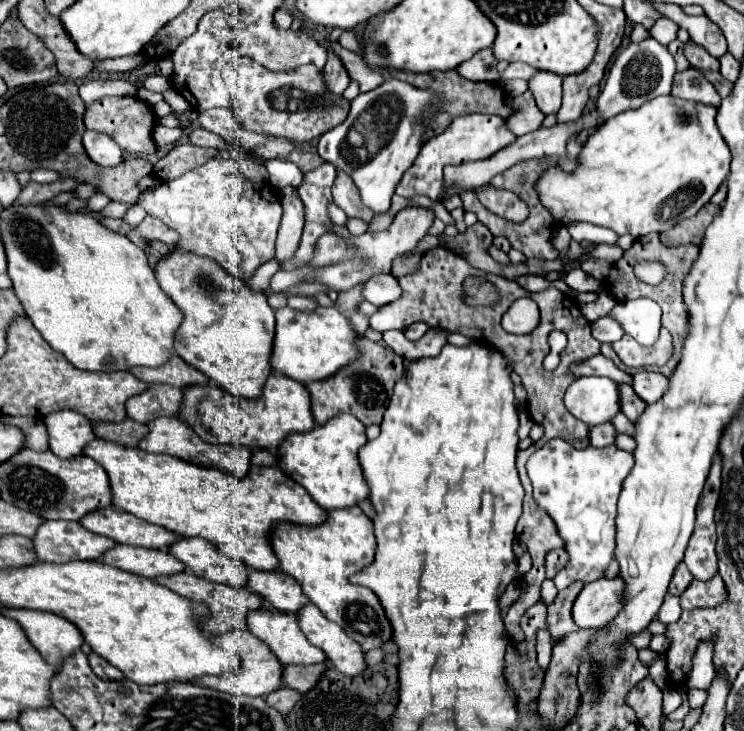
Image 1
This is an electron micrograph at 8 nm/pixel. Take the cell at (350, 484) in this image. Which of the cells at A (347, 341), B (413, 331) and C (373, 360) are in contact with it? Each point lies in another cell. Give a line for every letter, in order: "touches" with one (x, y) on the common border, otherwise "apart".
A: apart
B: apart
C: touches (344, 413)

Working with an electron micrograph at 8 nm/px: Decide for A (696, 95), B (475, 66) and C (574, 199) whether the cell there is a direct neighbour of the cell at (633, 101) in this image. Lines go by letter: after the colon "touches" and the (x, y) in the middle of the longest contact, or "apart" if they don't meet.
A: touches (672, 83)
B: apart
C: touches (635, 108)

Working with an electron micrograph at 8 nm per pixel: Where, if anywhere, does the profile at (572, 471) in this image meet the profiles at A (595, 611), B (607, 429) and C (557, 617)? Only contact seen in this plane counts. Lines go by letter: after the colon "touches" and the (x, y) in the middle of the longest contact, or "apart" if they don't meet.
A: touches (594, 580)
B: touches (602, 446)
C: touches (570, 584)

